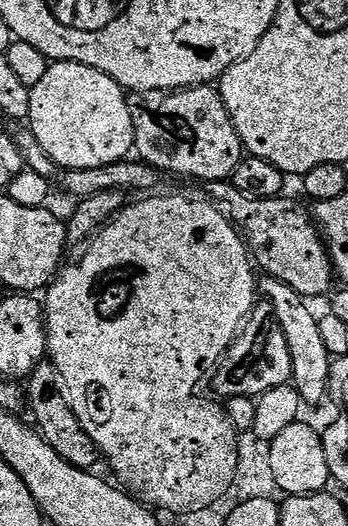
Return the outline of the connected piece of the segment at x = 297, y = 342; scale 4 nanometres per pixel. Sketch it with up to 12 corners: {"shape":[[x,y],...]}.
{"shape":[[274,277],[274,308],[292,384],[307,406],[327,400],[331,356],[307,298]]}

